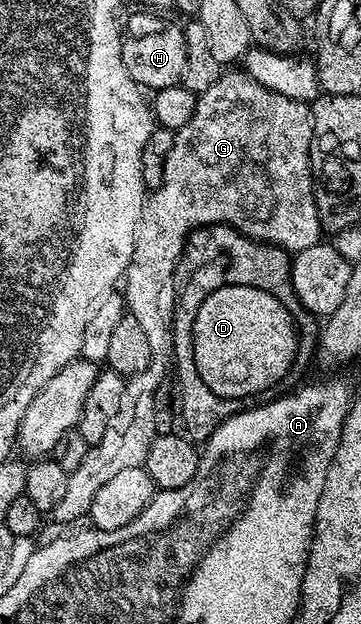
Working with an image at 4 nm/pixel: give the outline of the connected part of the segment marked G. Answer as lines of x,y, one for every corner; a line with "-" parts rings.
236,71
225,72
214,83
214,87
210,87
205,93
197,96
194,115
190,115
190,123
186,123
186,127
175,130
176,138
174,139
174,147
170,147
170,155
166,155
162,183
147,194
144,206
142,207
142,219
138,219
138,231
134,239
134,255
130,259
128,270
125,271
122,278
122,292
127,312
134,319
138,319
138,324
142,326
142,331
146,331
146,340
150,343
150,363
146,367
146,371
127,378
120,414
114,418
110,427
106,427
106,435
102,435
102,440
86,451
86,459
82,459
82,463
78,463
76,470
69,473
66,492
62,495
58,507
52,509
50,514
51,520
71,523
71,521
78,520
79,517
81,519
87,518
90,511
90,503
94,503
94,495
98,495
98,490
108,480
114,479
114,475
118,475
121,471
126,471
126,467
143,466
146,455
152,446
152,441
158,435
158,428
156,429
156,401
152,396
155,395
156,388
163,383
164,376
167,373
169,376
170,366
174,361
172,355
172,316
176,310
176,299
178,296
176,284
174,283
174,275
176,274
176,264
184,250
184,243
188,240
188,234
193,229
200,228
201,225
230,225
239,233
243,233
245,237
251,237
254,241
265,241
268,245
277,245
279,249
286,249
292,255
306,251
306,247
314,247
321,244
322,230
320,220
318,219
316,191
312,179
312,164
310,163
310,143
312,142
311,104
306,101
299,101
298,99
290,99
286,95
280,95
278,91
270,91
270,87
262,87
262,83
258,83
253,77
248,76
243,71
232,72

